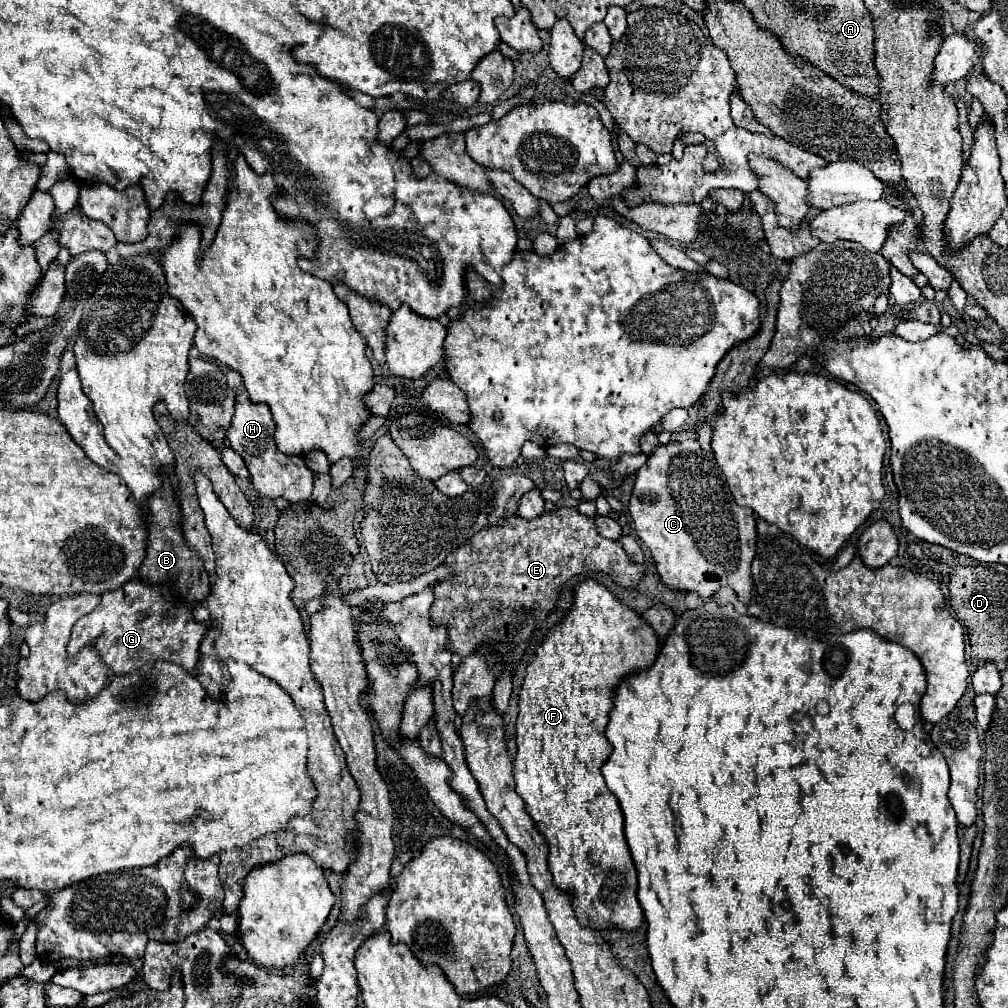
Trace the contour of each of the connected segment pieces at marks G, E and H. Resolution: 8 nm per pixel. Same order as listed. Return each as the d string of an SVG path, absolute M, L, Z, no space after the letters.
M136 579L126 581L118 591L104 593L100 605L72 627L68 655L74 657L80 649L94 647L104 665L172 661L182 663L182 669L192 671L198 661L198 647L204 633L206 625L196 623L188 607L176 605L166 587L150 587Z
M574 507L548 511L534 519L512 517L502 525L486 527L478 531L470 541L460 545L454 553L450 553L444 563L454 571L454 577L442 579L436 585L430 617L432 623L442 623L448 627L448 649L456 651L458 655L470 655L480 645L480 641L488 639L502 655L512 651L516 655L516 665L526 653L532 635L542 627L546 615L556 607L558 591L564 583L590 571L604 571L622 587L636 587L642 577L642 567L630 561L622 545L602 537L594 525L594 519L582 515Z
M230 369L226 373L228 385L236 393L236 413L232 417L232 427L226 431L226 437L230 441L230 447L244 457L244 463L250 471L252 483L256 491L268 499L284 497L290 503L308 501L312 495L312 483L314 483L314 471L306 467L306 459L302 455L286 455L278 451L274 443L274 417L270 415L270 407L266 403L250 403L250 397L246 395L242 377Z

